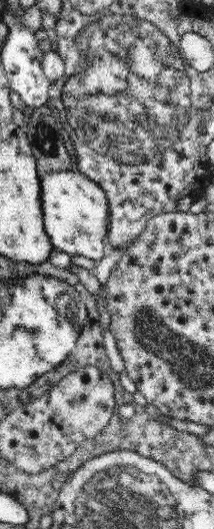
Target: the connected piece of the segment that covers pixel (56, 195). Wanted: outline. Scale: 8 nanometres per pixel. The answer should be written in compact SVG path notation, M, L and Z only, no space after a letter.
M73 171L48 174L41 178L41 184L44 228L54 249L83 255L98 263L103 259L103 237L109 234L110 206L104 189Z

